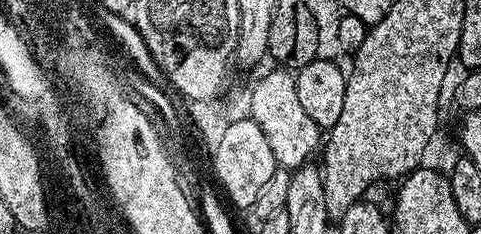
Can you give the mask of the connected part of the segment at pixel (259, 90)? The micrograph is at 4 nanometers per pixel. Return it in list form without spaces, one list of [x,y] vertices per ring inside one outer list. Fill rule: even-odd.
[[[276,68],[276,73],[267,73],[260,79],[255,90],[250,90],[250,120],[265,131],[265,139],[269,139],[269,148],[273,151],[273,159],[280,169],[294,171],[302,168],[312,160],[311,156],[321,149],[321,130],[309,114],[301,107],[301,99],[297,99],[295,78],[286,68]]]

